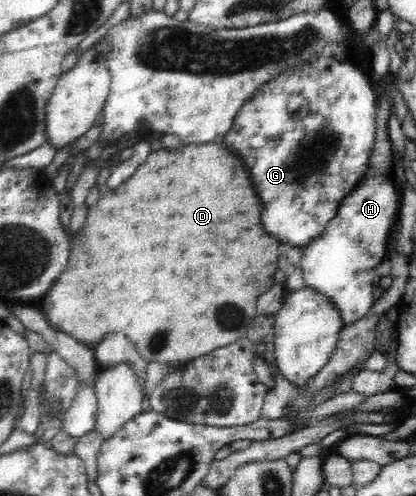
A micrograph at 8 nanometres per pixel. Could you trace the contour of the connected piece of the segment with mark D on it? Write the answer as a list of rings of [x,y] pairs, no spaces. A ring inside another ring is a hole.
[[[220,141],[204,144],[181,144],[179,148],[167,150],[164,147],[152,151],[147,159],[144,159],[119,189],[106,189],[102,192],[99,201],[89,207],[86,222],[81,231],[73,239],[71,257],[67,269],[61,273],[61,277],[55,281],[55,285],[45,293],[41,301],[42,313],[47,317],[51,326],[58,331],[67,333],[83,345],[94,348],[104,335],[111,331],[123,331],[125,337],[137,349],[137,352],[149,363],[159,362],[170,365],[170,371],[182,369],[183,365],[191,362],[197,357],[212,353],[215,349],[231,345],[240,337],[247,334],[251,321],[258,314],[256,313],[257,297],[265,293],[273,285],[273,275],[277,271],[277,259],[279,259],[279,241],[265,233],[261,225],[261,203],[257,197],[257,191],[251,183],[249,171],[237,171],[237,165],[241,165],[241,159],[229,151]],[[237,189],[237,195],[231,191]]]

